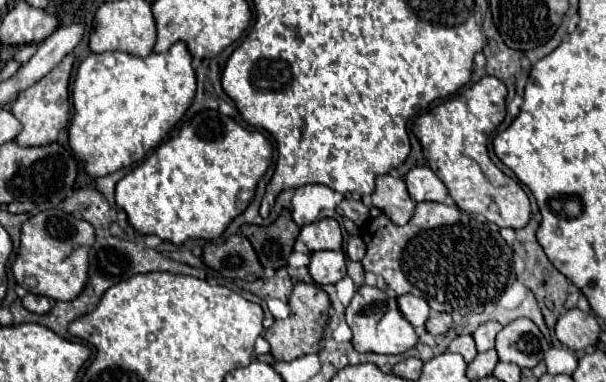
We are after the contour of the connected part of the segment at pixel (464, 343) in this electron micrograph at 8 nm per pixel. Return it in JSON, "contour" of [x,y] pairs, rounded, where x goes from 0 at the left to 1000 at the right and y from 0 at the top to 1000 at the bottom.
{"contour":[[[757,877],[757,882],[751,882],[751,887],[744,893],[744,903],[741,903],[741,919],[764,929],[764,940],[767,940],[771,950],[781,945],[784,929],[787,929],[784,893],[781,893],[777,877]]]}

